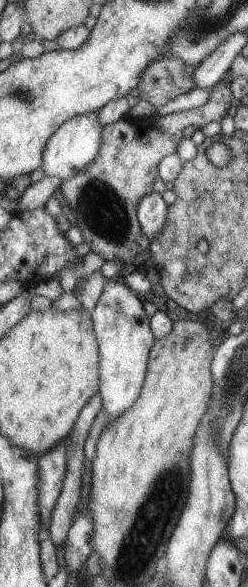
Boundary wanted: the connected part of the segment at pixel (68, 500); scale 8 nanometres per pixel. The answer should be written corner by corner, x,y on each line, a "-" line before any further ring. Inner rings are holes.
96,392
86,401
86,405
80,409
80,413
78,413
78,417
76,417
76,421
72,424
70,433
68,433
68,441
66,441
66,475
64,475
58,499
56,499
54,507
52,507
52,515
50,515
50,523
48,523
50,539
56,546
62,547
64,541
66,541
68,528
70,527
75,511
74,508
76,507
76,503
78,503
80,488
82,487
81,472
84,462
82,445
84,445
84,439
86,439
86,435
88,435
88,429
90,429
94,417
96,417
96,414
101,410
101,407
102,399
99,396
99,392

